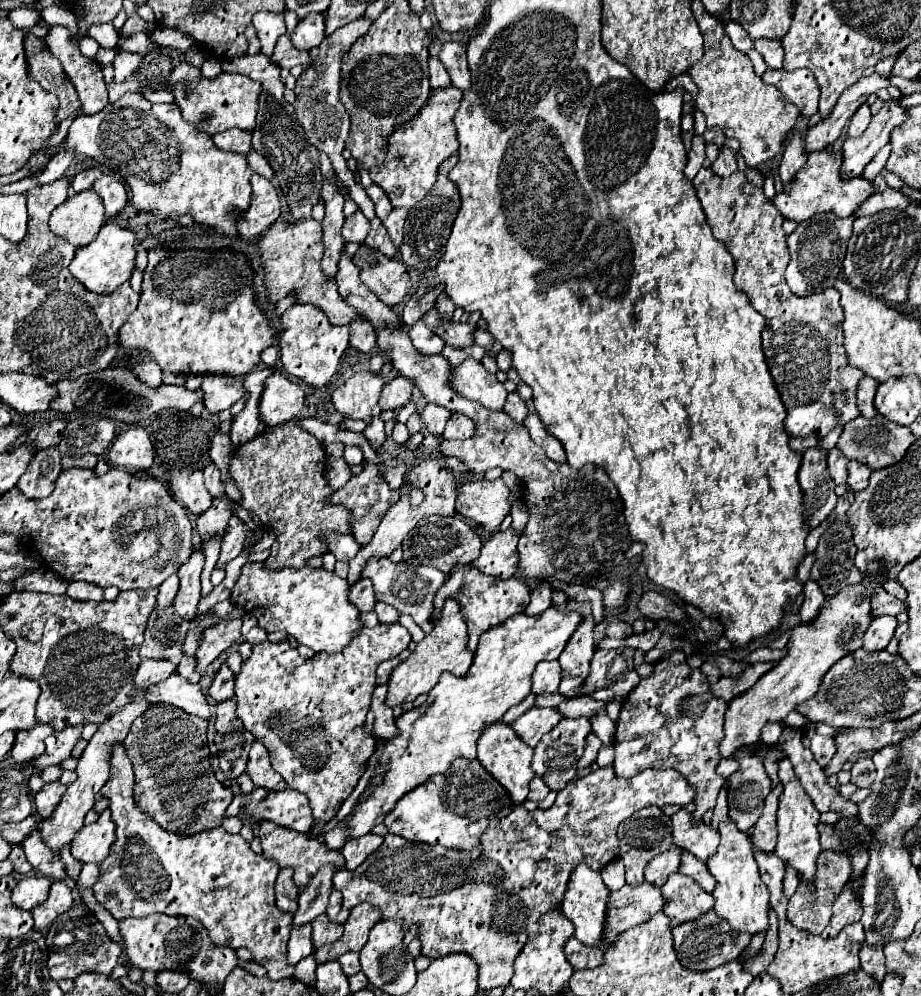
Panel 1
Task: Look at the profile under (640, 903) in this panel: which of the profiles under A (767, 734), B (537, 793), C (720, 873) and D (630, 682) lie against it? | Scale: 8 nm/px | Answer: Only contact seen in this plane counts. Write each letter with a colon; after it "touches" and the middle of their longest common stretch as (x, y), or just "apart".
A: apart
B: apart
C: apart
D: apart

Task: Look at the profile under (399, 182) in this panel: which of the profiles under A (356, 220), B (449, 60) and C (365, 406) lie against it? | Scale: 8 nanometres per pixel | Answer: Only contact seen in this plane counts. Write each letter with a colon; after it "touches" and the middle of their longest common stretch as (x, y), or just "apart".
A: apart
B: touches (457, 88)
C: apart

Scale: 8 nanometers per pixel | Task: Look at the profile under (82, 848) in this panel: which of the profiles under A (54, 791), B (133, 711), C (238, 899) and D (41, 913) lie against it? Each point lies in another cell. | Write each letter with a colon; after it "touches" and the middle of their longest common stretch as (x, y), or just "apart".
A: apart
B: touches (75, 833)
C: touches (115, 835)
D: apart

